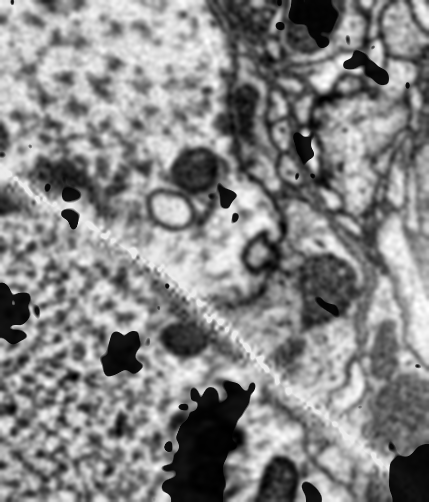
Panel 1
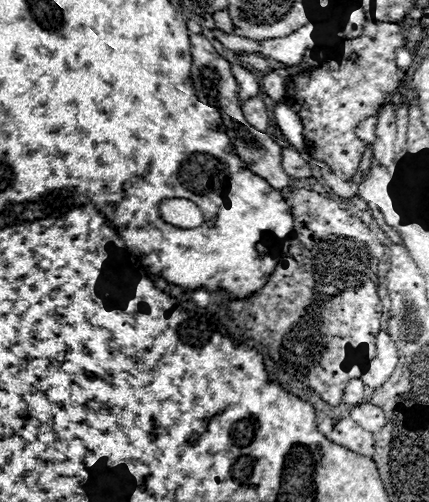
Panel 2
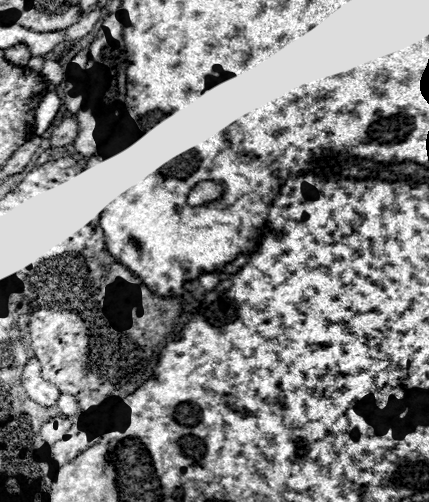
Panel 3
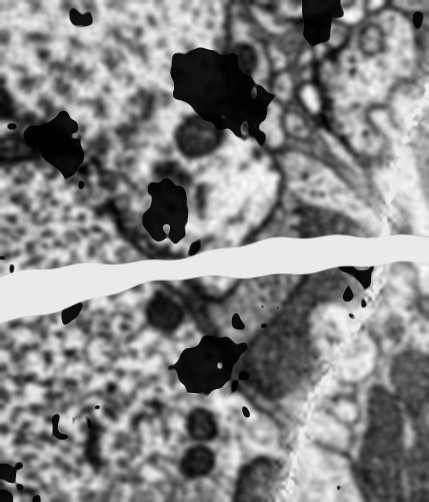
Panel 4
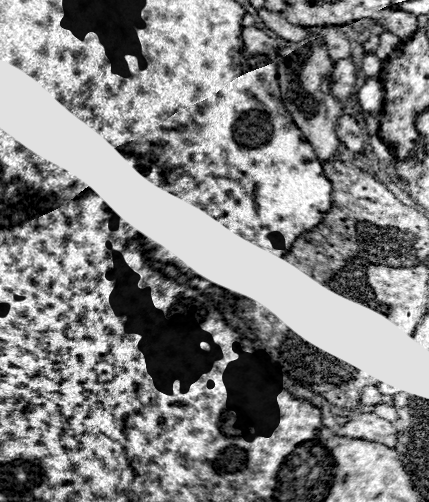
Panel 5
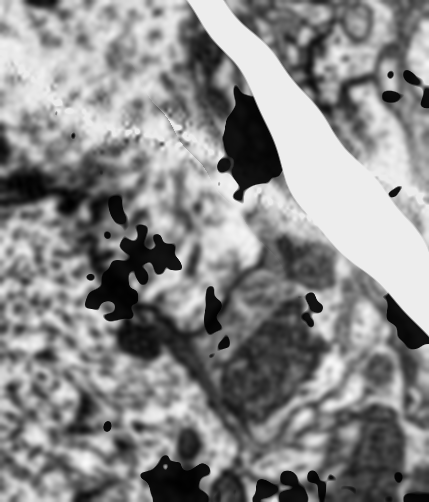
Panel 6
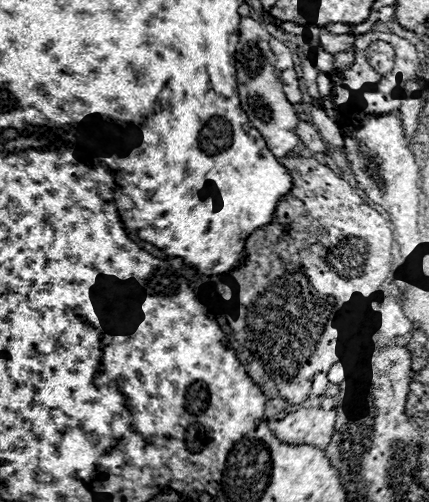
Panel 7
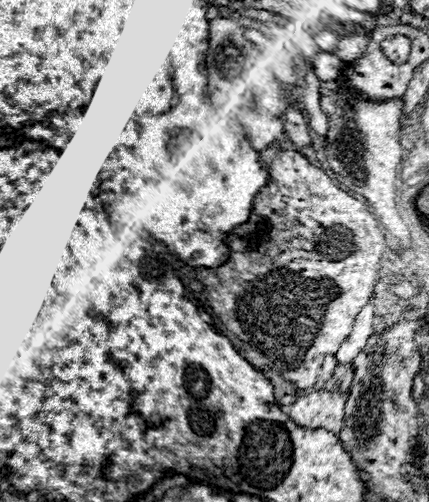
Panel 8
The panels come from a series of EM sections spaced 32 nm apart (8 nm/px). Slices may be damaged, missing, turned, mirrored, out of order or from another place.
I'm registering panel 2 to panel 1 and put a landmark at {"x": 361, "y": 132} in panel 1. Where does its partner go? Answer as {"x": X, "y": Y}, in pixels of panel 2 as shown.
{"x": 344, "y": 102}

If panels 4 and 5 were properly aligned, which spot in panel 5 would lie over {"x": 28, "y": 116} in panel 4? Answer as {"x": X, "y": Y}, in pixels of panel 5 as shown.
{"x": 15, "y": 179}

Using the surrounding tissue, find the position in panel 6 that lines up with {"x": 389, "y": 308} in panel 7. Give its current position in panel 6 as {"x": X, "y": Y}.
{"x": 366, "y": 311}

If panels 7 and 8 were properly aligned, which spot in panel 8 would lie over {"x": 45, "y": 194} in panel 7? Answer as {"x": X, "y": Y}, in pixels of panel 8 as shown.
{"x": 4, "y": 184}

